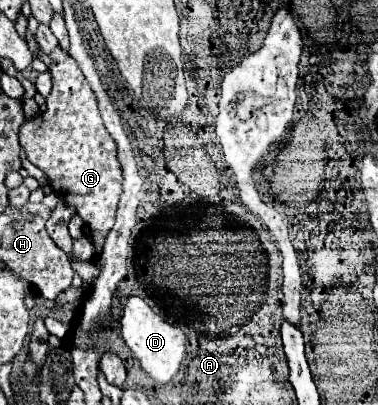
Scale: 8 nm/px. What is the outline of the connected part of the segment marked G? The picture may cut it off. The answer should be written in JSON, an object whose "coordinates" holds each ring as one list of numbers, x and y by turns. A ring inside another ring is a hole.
{"coordinates":[[61,48,51,52,53,90,47,96,47,110,23,122,19,142,37,168,47,174,47,180,58,196,76,208,76,213,91,228,95,252,101,254,105,232,113,228,113,214,121,196,121,164,117,160,117,144,105,130,97,100,89,88,77,62]]}

